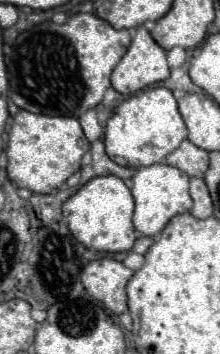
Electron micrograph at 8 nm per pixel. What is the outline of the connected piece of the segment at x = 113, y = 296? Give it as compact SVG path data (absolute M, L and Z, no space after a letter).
M99 258L89 262L81 272L81 282L85 290L99 300L109 312L123 314L127 312L127 296L125 286L133 270L123 266L113 258Z

